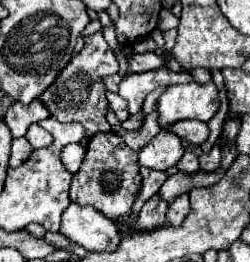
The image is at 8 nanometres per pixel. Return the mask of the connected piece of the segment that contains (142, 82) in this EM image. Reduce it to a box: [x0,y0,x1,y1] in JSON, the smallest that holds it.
[119,68,191,114]

